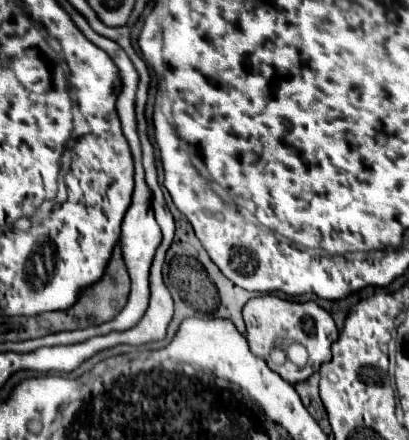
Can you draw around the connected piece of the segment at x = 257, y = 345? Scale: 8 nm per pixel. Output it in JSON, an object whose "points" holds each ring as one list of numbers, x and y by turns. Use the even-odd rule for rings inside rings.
{"points":[[265,294,265,296,257,296,251,298,245,308,243,308,243,320,247,324,247,340,251,346,251,352,265,358,269,362,269,368,279,372,287,382,297,384,307,380,311,374,315,374,323,362,329,362,331,358,331,344,337,340,339,330,331,318,331,314,327,310,323,310,321,306,317,306,315,302,307,300,307,302,293,302,293,300,285,300,273,294],[294,343,303,345,308,354,309,360,303,368,295,366,293,362,285,362,283,366,271,362,269,352,271,348,281,348,283,352,287,352,287,348]]}

